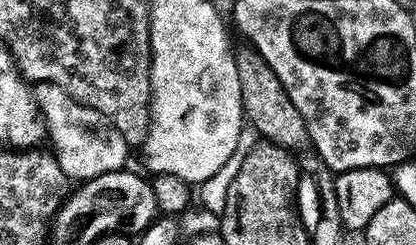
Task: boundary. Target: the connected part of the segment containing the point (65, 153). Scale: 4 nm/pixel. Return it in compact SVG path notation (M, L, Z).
M40 83L33 95L37 107L41 109L41 117L45 119L48 141L53 141L52 153L70 183L84 184L99 176L119 172L130 165L131 148L127 140L123 140L121 133L106 118L99 116L99 112L79 104L55 84Z

